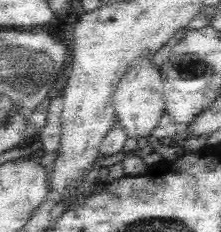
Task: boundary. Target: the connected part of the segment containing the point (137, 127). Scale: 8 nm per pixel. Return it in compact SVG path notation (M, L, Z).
M139 63L127 71L114 95L114 118L127 139L149 139L165 110L161 70L152 63Z

